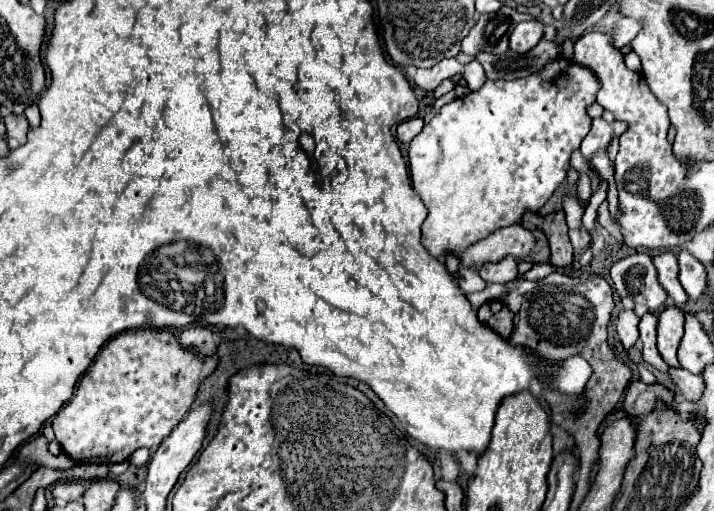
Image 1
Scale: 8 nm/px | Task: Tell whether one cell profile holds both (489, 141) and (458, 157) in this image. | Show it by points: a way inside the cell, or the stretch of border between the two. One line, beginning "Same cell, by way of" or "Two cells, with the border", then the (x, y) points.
Same cell, by way of (474, 153)

